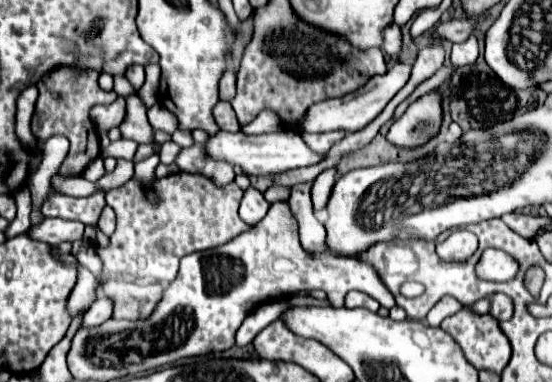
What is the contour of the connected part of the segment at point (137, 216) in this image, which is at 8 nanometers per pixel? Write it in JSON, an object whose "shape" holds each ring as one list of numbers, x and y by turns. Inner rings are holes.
{"shape":[[182,171,150,183,130,179,118,191,108,191,106,203,116,213,116,231,110,235,108,247,94,245,102,259,102,283,124,273,154,283,172,283,182,255,214,249,250,229,238,217,238,199,240,187,234,181,216,185,206,175],[148,191,156,193,156,201,148,199]]}

